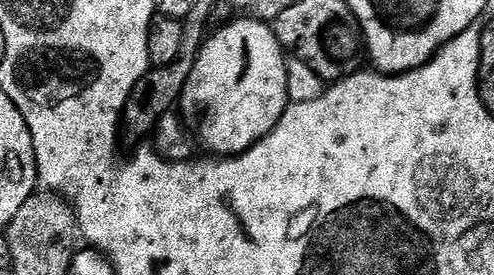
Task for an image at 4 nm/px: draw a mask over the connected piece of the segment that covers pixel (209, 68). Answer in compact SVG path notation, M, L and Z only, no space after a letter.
M238 18L235 24L220 29L214 37L211 35L205 41L196 58L196 66L192 66L192 74L188 74L188 82L182 91L180 114L194 129L199 145L210 151L207 153L218 158L239 156L277 126L286 113L290 99L286 61L284 49L274 37L273 27L260 20Z

